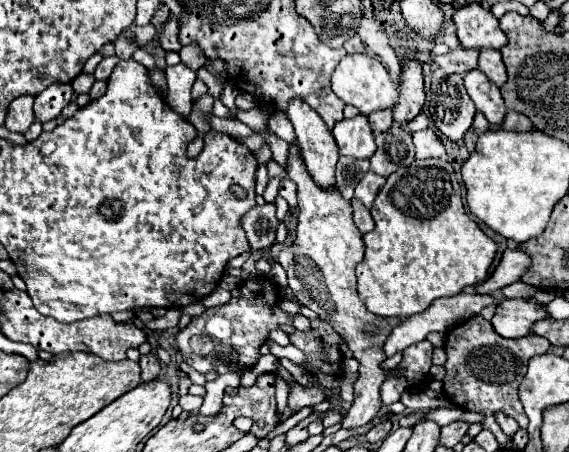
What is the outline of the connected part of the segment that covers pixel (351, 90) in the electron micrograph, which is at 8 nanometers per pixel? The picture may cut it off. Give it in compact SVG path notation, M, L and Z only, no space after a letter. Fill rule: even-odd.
M348 54L340 60L338 68L332 74L332 90L346 102L356 106L364 116L378 112L378 110L390 110L396 104L398 88L390 80L388 70L374 58L366 54Z

